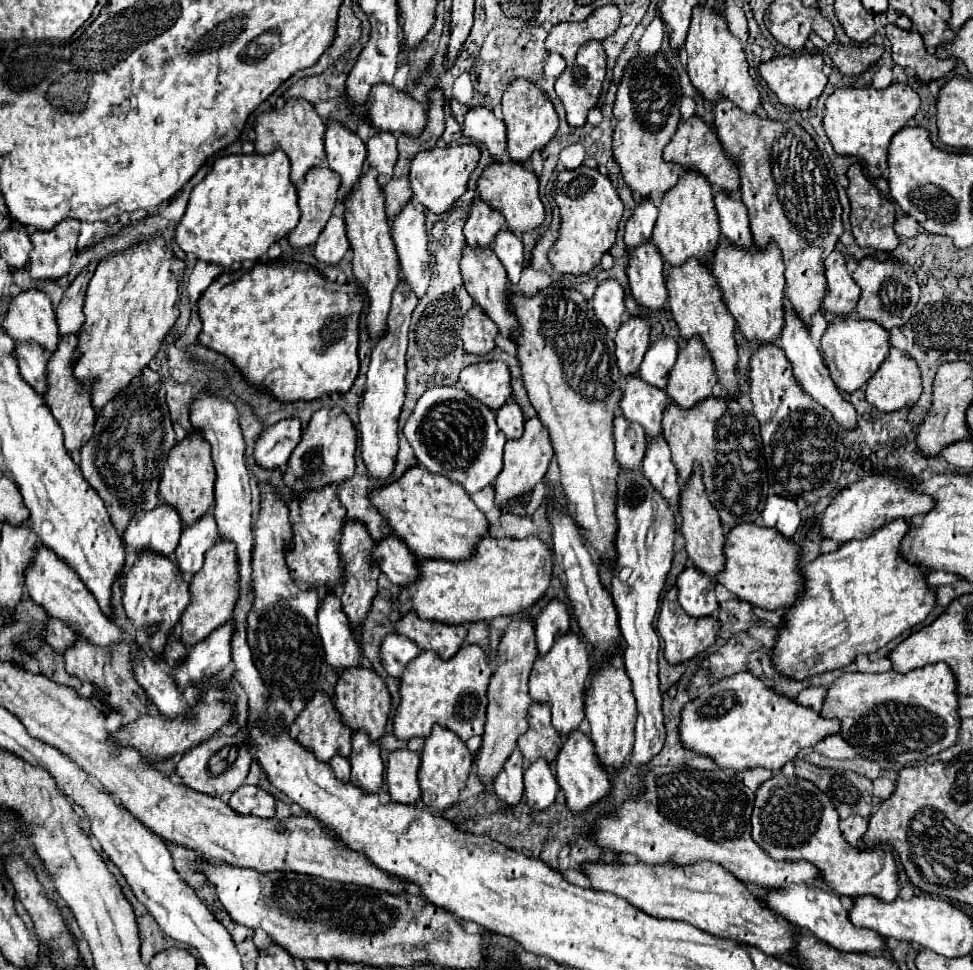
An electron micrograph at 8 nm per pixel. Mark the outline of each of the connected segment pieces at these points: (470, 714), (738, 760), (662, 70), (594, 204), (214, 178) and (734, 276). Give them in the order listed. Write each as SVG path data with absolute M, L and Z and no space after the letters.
M462 646L448 662L440 660L434 652L420 652L404 670L400 678L400 704L394 714L392 726L398 740L414 736L428 738L434 724L452 730L460 740L482 736L486 724L486 688L492 670L480 646Z
M738 672L730 678L718 680L698 698L688 702L682 708L680 730L678 730L678 734L682 738L682 746L686 746L688 750L694 750L696 754L708 756L718 768L734 770L734 772L744 772L744 770L758 768L758 766L778 772L786 762L794 760L794 756L800 748L814 746L820 740L824 740L826 736L838 734L838 732L840 732L838 720L826 720L818 712L800 706L790 698L778 696L760 678L752 676L750 672Z
M658 52L650 58L636 56L626 64L614 102L612 152L624 182L636 198L664 194L680 178L682 168L674 166L674 162L664 162L662 158L662 150L680 122L680 98L680 72L668 64L666 54Z
M588 166L560 172L556 178L554 200L560 208L560 234L548 252L548 260L554 270L562 274L588 274L614 244L616 228L622 218L622 200L610 178Z
M274 150L270 154L230 154L220 156L206 178L192 190L188 208L180 224L176 226L176 242L186 254L194 254L198 260L230 266L232 262L242 260L260 260L266 256L268 248L280 238L288 236L290 230L300 220L300 210L296 202L296 186L290 180L290 160L282 150Z
M722 238L718 250L714 250L710 272L718 278L718 284L724 294L724 304L736 318L740 332L748 340L774 344L784 326L784 284L786 284L784 262L778 246L770 242L766 248L754 246L754 250L738 250L738 246L730 246L730 242Z

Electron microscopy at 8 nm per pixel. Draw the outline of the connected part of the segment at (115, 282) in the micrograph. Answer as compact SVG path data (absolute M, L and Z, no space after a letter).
M156 236L154 240L144 242L138 248L130 248L126 252L110 256L108 260L98 264L84 298L82 312L86 320L80 330L80 342L74 354L74 378L78 378L78 382L82 382L86 390L90 390L96 416L100 414L102 406L106 406L106 402L110 402L110 398L118 394L118 390L126 388L130 380L138 378L138 374L142 374L142 370L148 368L150 360L162 348L166 334L172 330L178 318L178 302L180 302L178 288L184 276L184 268L186 264L174 258L174 254L164 244L162 236Z

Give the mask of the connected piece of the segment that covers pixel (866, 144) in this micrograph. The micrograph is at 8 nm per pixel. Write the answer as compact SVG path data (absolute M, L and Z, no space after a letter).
M894 82L884 90L876 90L872 86L866 86L862 90L836 88L826 100L824 130L838 154L862 158L866 162L868 174L872 178L878 178L888 166L886 156L892 136L900 128L904 128L910 118L914 118L918 106L920 106L920 96L908 84Z

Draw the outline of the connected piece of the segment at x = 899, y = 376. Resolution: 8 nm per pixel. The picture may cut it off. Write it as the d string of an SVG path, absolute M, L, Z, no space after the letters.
M890 348L880 370L866 384L866 400L880 412L910 408L922 394L920 368L912 356Z

